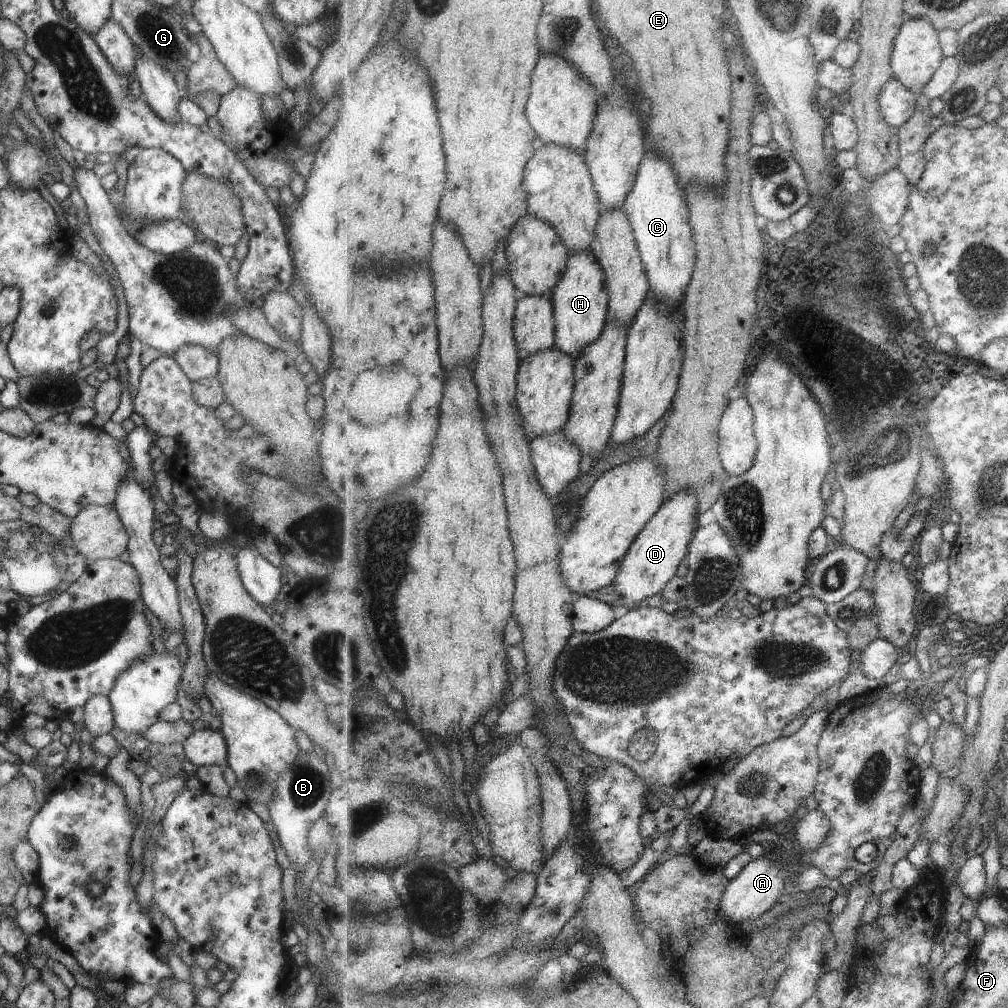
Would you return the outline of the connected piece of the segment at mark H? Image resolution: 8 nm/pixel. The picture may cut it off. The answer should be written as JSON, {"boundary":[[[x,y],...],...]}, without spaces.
{"boundary":[[[591,250],[571,252],[565,275],[557,284],[552,296],[556,320],[555,347],[574,359],[579,359],[581,352],[589,344],[599,340],[609,320],[609,292],[604,269]]]}

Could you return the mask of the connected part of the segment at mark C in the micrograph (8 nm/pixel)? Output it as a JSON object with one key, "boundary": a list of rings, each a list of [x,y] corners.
{"boundary":[[[645,156],[637,174],[635,188],[631,190],[622,211],[629,218],[644,268],[655,296],[683,298],[685,288],[691,283],[697,263],[698,243],[692,225],[689,226],[689,206],[683,198],[683,188],[677,186],[677,174],[671,164],[659,156]]]}

